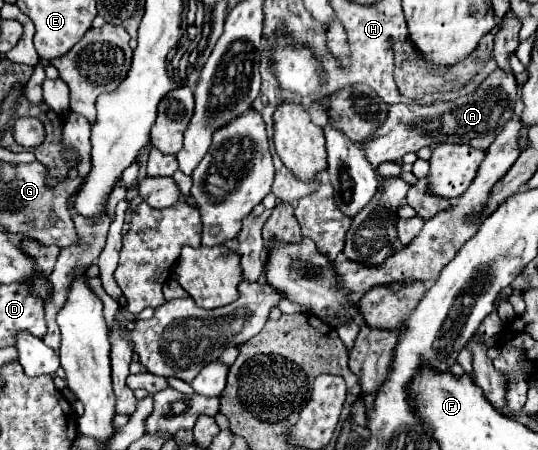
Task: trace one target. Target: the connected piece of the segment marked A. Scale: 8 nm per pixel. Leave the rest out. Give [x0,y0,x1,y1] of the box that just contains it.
[363,68,519,168]

